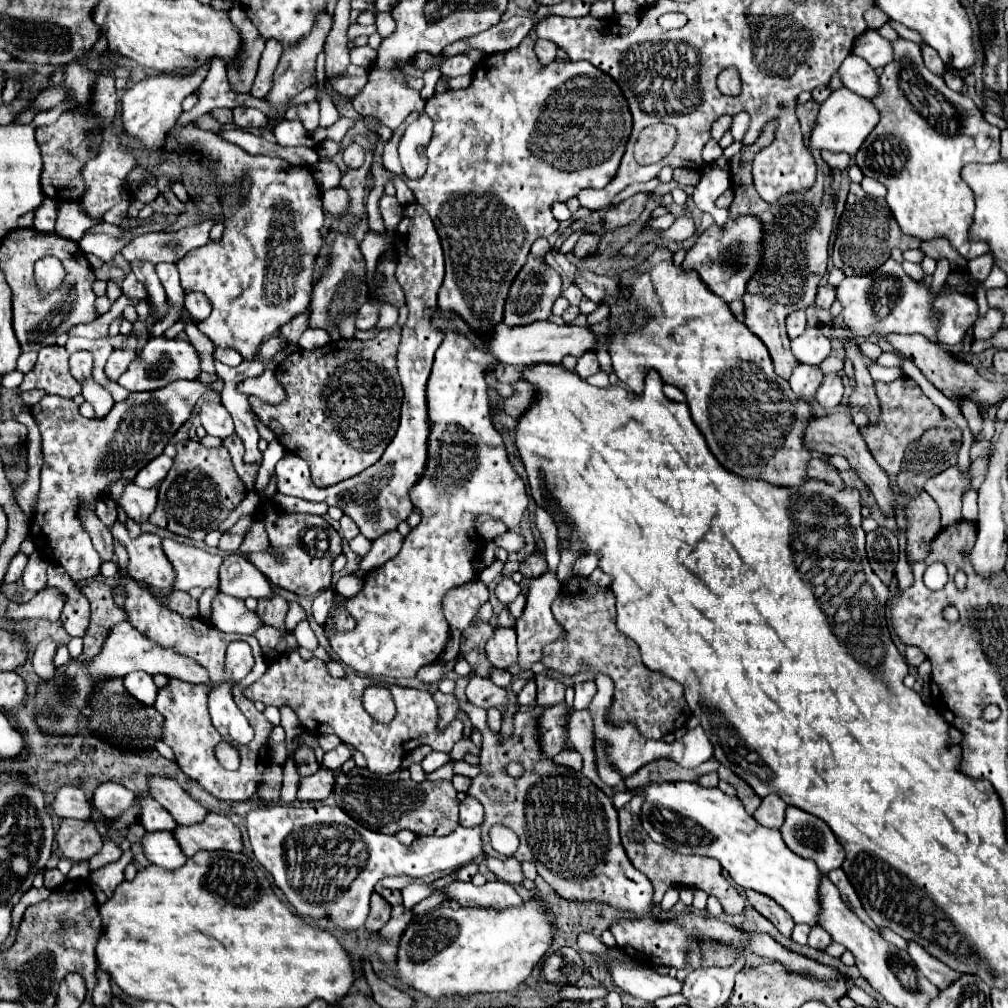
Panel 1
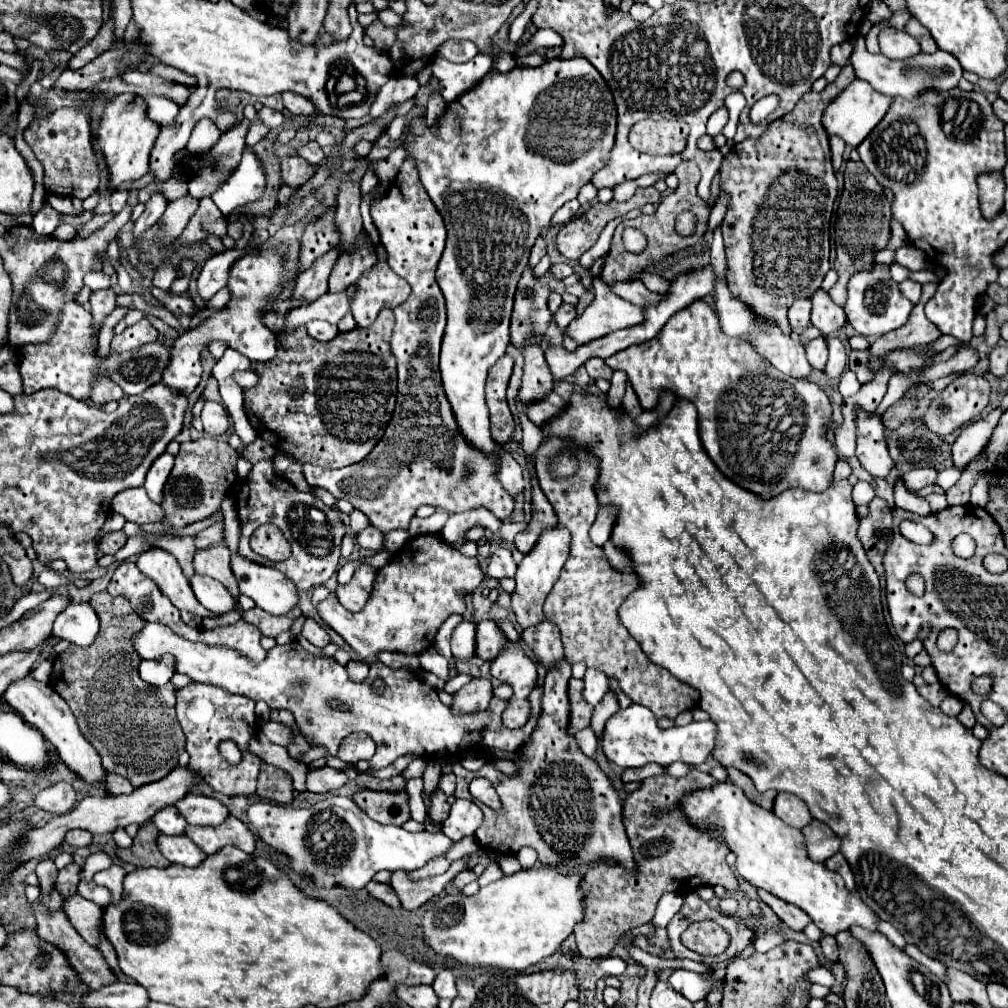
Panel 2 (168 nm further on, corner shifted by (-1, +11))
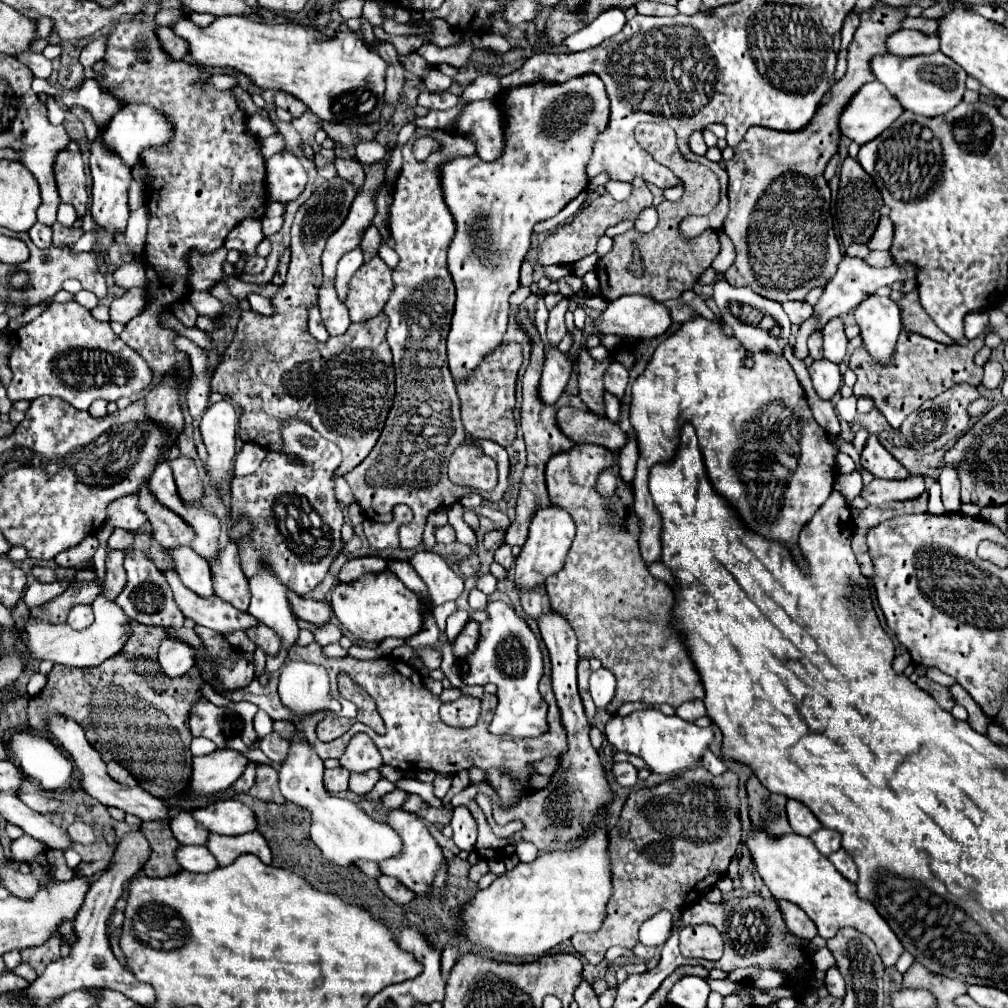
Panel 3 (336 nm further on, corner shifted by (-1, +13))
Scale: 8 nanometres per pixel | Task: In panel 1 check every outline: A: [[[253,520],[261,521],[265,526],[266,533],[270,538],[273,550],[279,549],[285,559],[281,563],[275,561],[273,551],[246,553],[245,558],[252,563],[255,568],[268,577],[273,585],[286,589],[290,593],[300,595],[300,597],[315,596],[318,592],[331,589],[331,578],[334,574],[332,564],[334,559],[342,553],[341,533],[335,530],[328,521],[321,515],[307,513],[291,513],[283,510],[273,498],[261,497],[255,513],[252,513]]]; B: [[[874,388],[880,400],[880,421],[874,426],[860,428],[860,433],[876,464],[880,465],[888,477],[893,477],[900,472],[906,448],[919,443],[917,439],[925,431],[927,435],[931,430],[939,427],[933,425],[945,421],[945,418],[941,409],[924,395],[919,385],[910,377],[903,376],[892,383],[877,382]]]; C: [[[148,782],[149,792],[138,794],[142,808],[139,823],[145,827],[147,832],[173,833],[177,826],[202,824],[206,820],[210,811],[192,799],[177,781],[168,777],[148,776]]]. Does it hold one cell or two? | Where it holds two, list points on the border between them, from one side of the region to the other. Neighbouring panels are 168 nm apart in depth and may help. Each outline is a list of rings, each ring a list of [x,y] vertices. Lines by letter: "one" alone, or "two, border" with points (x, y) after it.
A: one
B: one
C: two, border (147, 792), (164, 808), (178, 825)

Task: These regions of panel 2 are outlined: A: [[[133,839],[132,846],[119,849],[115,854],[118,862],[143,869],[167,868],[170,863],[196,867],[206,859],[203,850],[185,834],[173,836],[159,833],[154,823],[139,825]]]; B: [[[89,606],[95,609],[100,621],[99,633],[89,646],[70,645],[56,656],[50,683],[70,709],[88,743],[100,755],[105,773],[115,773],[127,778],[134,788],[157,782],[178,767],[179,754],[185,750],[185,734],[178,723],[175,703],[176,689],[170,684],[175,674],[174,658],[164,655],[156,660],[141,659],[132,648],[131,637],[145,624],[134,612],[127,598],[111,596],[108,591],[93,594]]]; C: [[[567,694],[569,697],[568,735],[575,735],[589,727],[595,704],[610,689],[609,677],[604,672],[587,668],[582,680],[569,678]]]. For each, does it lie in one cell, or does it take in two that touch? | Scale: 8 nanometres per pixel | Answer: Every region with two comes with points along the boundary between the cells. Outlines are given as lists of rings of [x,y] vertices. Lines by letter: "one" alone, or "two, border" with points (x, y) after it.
A: two, border (159, 833), (156, 836), (156, 846), (170, 862)
B: two, border (141, 659), (137, 665), (137, 674), (143, 681), (157, 687), (169, 683)
C: two, border (582, 679), (581, 695), (593, 707)

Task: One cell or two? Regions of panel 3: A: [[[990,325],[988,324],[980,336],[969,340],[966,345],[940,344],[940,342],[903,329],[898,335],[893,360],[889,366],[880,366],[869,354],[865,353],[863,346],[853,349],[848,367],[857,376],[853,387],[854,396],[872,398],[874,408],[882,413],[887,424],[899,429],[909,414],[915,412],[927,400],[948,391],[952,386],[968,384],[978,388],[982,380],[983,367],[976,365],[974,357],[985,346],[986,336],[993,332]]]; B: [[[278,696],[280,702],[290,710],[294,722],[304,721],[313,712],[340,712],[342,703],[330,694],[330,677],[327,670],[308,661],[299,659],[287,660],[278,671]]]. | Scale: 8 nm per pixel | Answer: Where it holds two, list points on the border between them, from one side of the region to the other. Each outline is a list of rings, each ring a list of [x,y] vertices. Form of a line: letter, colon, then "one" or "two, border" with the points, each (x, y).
A: one
B: one

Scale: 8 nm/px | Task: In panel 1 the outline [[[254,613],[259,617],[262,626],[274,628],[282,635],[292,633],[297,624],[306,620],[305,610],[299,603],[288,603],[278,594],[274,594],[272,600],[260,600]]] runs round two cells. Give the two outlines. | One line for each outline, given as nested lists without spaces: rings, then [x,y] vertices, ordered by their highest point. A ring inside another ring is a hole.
[[[274,594],[272,600],[260,600],[254,613],[259,617],[262,626],[267,625],[285,635],[288,610],[289,603],[286,599],[278,594]]]
[[[297,602],[289,603],[289,610],[286,615],[286,633],[292,633],[295,626],[301,621],[306,620],[305,610]]]

